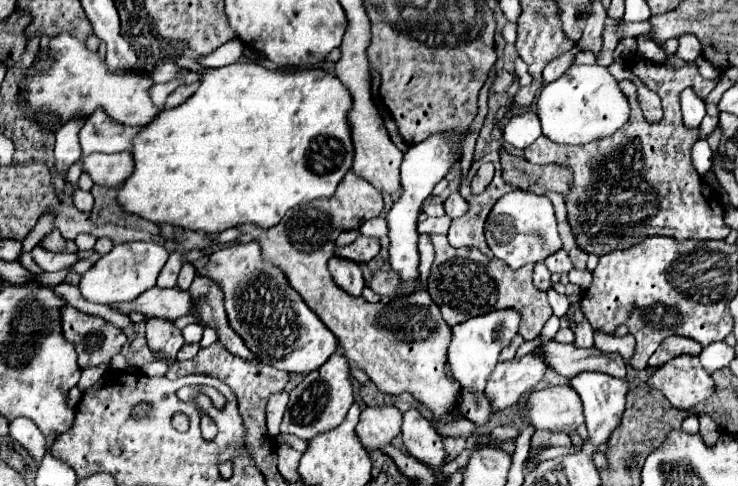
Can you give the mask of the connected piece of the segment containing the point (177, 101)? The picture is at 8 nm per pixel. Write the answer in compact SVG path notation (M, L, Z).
M200 80L194 82L194 84L182 84L182 86L178 86L178 88L168 96L164 108L176 108L176 106L184 104L184 102L186 102L194 92L196 92L198 86L200 86Z

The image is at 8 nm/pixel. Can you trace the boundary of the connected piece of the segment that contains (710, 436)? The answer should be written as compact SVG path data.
M702 414L699 417L699 434L708 446L712 446L717 442L721 433L715 421L707 414Z

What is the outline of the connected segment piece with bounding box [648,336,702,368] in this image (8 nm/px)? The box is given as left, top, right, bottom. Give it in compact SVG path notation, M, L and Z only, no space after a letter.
M668 336L668 340L664 340L660 344L660 348L652 354L652 358L648 360L648 366L656 368L680 354L700 354L700 352L702 352L702 348L694 340L688 340L686 336Z

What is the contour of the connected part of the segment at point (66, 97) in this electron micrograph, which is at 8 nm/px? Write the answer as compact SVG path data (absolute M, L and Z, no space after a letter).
M70 34L52 38L50 52L56 60L54 68L50 68L48 72L28 68L26 80L22 82L22 90L26 92L26 100L32 108L42 108L44 112L52 112L58 116L58 122L48 124L48 128L64 124L74 116L90 116L98 106L102 106L116 122L126 126L150 124L152 118L158 114L158 108L154 108L148 96L152 78L142 78L134 72L124 76L110 74L98 52L90 52L84 42L72 38Z

